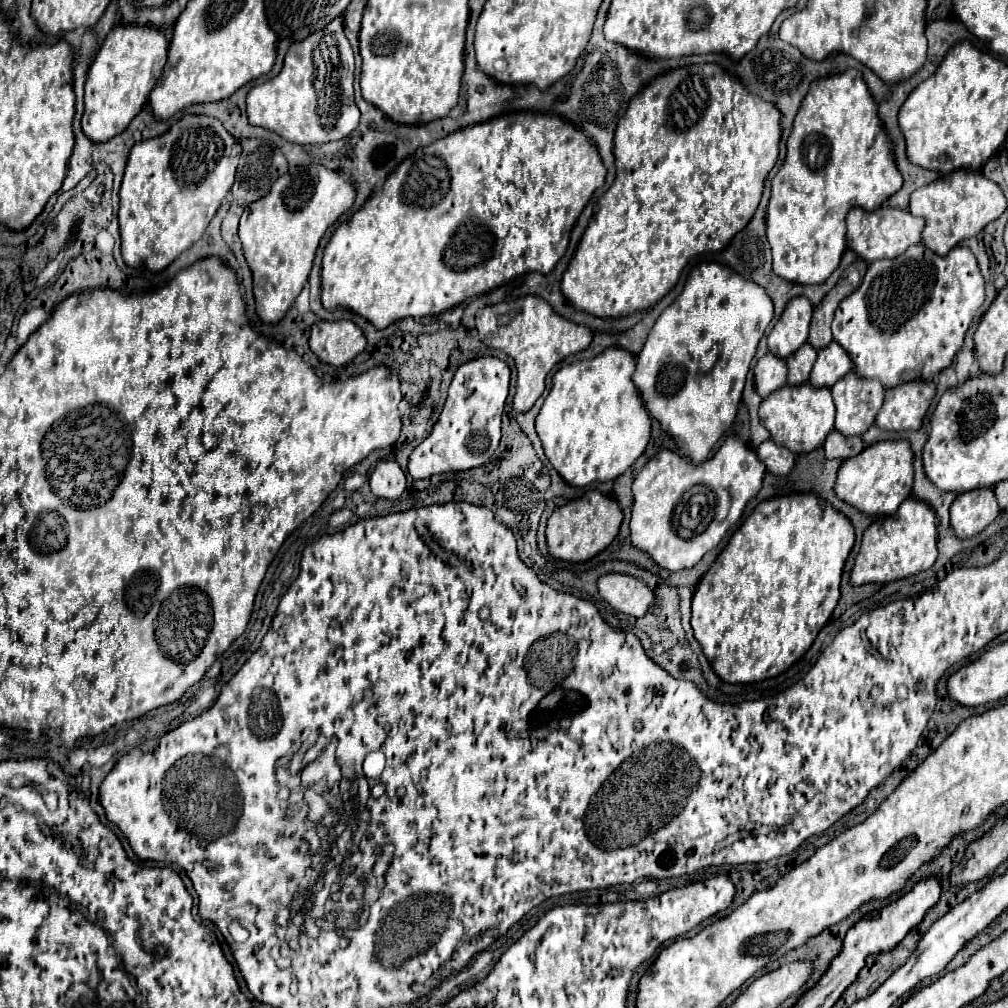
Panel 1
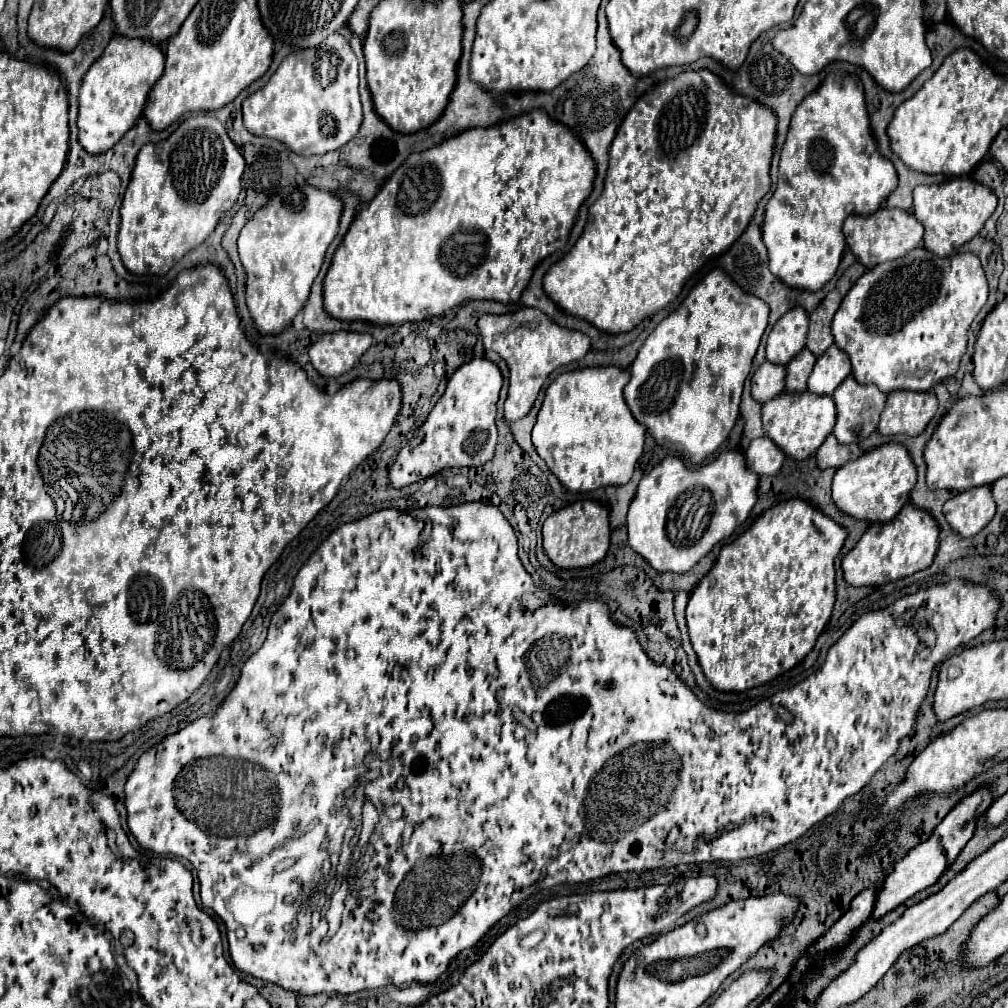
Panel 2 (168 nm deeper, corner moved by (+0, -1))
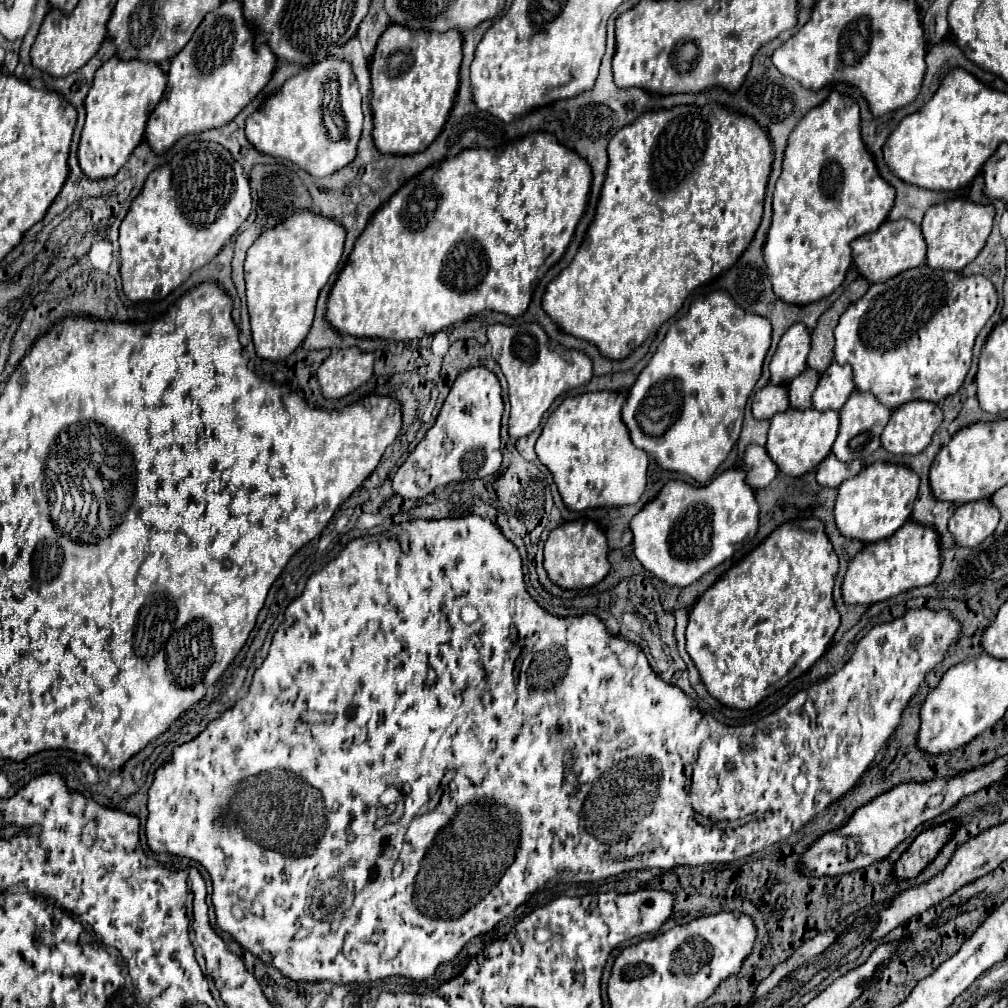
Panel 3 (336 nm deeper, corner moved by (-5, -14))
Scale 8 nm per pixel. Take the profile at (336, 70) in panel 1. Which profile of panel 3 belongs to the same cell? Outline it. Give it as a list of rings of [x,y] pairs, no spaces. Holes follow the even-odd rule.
[[[328,58],[286,80],[264,106],[250,114],[246,118],[246,138],[258,152],[286,158],[310,176],[330,176],[348,166],[356,156],[362,132],[360,100],[362,96],[350,64]]]

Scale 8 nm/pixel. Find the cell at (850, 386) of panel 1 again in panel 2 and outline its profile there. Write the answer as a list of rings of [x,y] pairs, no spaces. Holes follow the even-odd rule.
[[[849,375],[833,393],[837,405],[837,425],[833,435],[839,443],[859,443],[867,439],[879,423],[879,415],[885,407],[885,393],[877,385],[861,385]]]

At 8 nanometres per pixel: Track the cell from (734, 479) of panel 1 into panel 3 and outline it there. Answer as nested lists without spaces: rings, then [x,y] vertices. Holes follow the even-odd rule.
[[[730,468],[718,474],[710,484],[698,488],[682,480],[670,480],[660,490],[660,494],[630,520],[630,530],[634,534],[634,554],[650,574],[664,580],[668,586],[690,586],[702,574],[728,560],[736,552],[738,542],[744,538],[754,538],[758,532],[758,512],[760,508],[754,490],[744,482],[744,470],[740,468]]]

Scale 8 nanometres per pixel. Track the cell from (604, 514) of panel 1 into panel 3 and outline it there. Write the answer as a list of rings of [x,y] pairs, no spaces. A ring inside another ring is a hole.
[[[578,518],[574,522],[566,522],[550,532],[544,544],[544,568],[548,578],[560,588],[576,590],[590,588],[604,580],[610,570],[608,564],[608,544],[604,532],[588,518]]]

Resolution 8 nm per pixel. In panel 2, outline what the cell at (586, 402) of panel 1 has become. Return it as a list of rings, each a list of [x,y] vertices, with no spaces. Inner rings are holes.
[[[615,365],[605,367],[587,367],[575,369],[557,375],[557,379],[547,387],[543,405],[537,415],[537,423],[533,427],[533,445],[539,457],[547,463],[549,471],[563,483],[563,487],[571,493],[593,491],[607,485],[623,485],[631,479],[637,459],[643,453],[645,443],[645,427],[633,419],[625,397],[623,387],[629,383],[629,373]]]

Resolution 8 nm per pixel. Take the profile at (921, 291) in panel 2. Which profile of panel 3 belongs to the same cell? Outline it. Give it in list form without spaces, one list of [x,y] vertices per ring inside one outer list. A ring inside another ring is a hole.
[[[928,266],[912,268],[886,282],[870,284],[868,292],[840,316],[834,330],[834,358],[838,364],[852,366],[858,392],[872,392],[876,400],[890,410],[918,398],[940,402],[942,398],[956,394],[962,386],[970,370],[974,340],[994,314],[996,304],[996,288],[984,276],[962,276],[958,272],[932,270]]]

